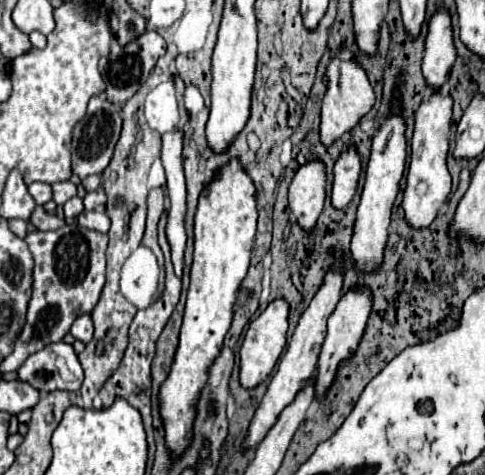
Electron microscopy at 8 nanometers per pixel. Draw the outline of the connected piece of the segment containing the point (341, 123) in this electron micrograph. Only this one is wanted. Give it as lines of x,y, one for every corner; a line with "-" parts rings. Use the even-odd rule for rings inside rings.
332,57
326,67
326,95
322,99
322,123
320,123
320,139
324,145
332,145
338,137
350,131
374,105
374,91
366,77
364,67
354,59

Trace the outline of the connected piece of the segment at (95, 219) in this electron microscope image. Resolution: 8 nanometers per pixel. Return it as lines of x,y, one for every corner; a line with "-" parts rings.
94,209
94,211
84,211
78,215
78,223
86,229
94,229
94,231
100,231
100,233
108,233
110,229
110,219
104,211
100,209

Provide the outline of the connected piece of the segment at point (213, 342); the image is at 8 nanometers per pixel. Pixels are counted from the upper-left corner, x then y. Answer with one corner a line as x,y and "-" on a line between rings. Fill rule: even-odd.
234,157
214,173
208,187
200,193
194,217
194,263
190,271
180,345
174,365
160,387
160,415
166,429
166,445
174,451
174,455
180,455
190,443
188,435
194,419
192,405
208,379
206,369
220,353
224,335
230,327
232,305
250,265
256,219
256,185
242,167
240,159

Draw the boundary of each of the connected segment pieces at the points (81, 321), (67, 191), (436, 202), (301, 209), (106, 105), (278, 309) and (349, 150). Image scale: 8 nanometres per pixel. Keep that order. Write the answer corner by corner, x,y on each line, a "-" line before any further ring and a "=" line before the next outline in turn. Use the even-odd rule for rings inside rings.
80,315
76,321
74,321
74,325
72,325
72,329
70,329
70,333
76,337
76,339
80,339
80,341
84,341
84,343
88,343
90,339
92,339
92,319
90,319
90,315
=
62,181
62,183
54,183
52,185
52,199
58,203
58,205
64,205
70,197
76,195
76,185
70,183
70,181
=
434,89
426,101
416,111
416,127
412,137
412,155
410,155
410,167
406,177
406,189
404,189
404,213
406,221
418,229
430,225
434,221
438,207
448,199
450,195
450,173
446,167
448,157
448,135
450,135
450,123
452,123
452,97
444,95
442,89
=
312,159
296,171
288,199
294,219
304,229
312,229
326,199
326,165
320,159
=
94,95
88,103
88,111
84,115
82,121
76,123
74,127
74,137
72,137
72,171
84,179
88,175
94,173
102,173
106,169
106,165
110,163
112,151
120,139
120,131
122,131
122,117
120,117
120,109
116,105
112,105
104,95
=
278,297
260,313
260,317
256,317
250,323
250,327
248,327
246,335
244,335
242,347
240,347
240,383
244,387
256,387
258,383
262,383
272,373
282,349
286,347
288,315
290,315
288,301
=
350,143
342,155
338,157
336,165
334,165
334,183
332,183
332,205
336,209
346,207
354,193
356,193
356,183
360,177
360,155
358,155
358,147
354,143

